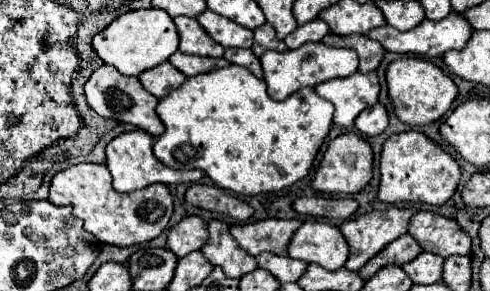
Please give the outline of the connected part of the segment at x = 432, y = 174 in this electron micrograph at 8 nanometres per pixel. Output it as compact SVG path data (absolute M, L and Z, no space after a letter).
M415 130L389 136L389 140L383 144L379 172L381 172L379 200L387 204L421 202L439 206L455 194L461 178L457 160L451 154L447 154L437 142L427 138L423 132Z

